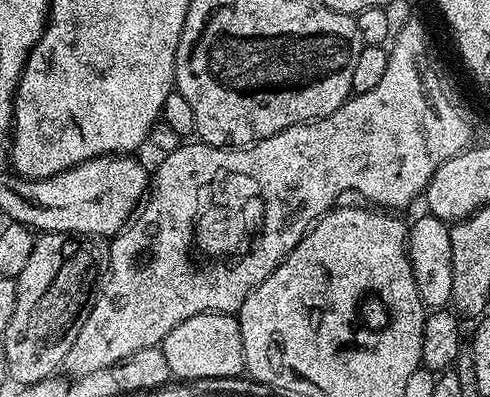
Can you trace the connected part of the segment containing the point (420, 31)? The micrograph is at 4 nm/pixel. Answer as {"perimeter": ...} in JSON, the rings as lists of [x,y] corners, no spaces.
{"perimeter":[[[408,23],[404,28],[395,32],[394,38],[391,40],[390,46],[388,47],[388,60],[386,61],[386,74],[378,80],[378,85],[374,85],[374,89],[370,89],[370,93],[362,93],[361,95],[353,94],[346,102],[339,107],[334,109],[334,113],[330,113],[324,119],[313,119],[311,123],[299,123],[293,127],[287,127],[282,129],[282,133],[278,133],[274,137],[266,137],[262,141],[252,144],[251,147],[242,147],[239,149],[221,149],[218,147],[211,147],[209,143],[202,143],[199,141],[181,142],[178,149],[174,149],[169,155],[163,156],[157,165],[156,171],[154,167],[154,174],[150,179],[150,190],[143,200],[142,206],[139,208],[138,214],[125,226],[123,231],[117,233],[117,235],[111,240],[110,246],[107,248],[106,254],[108,256],[108,274],[101,286],[100,296],[94,301],[94,309],[90,309],[90,317],[86,317],[86,325],[82,325],[82,329],[78,332],[78,337],[74,340],[74,345],[70,349],[70,353],[66,353],[64,358],[63,370],[69,371],[72,377],[81,377],[89,375],[90,373],[98,373],[98,369],[106,369],[110,365],[114,365],[118,361],[122,361],[122,357],[130,357],[130,353],[138,353],[138,349],[146,349],[147,347],[154,347],[163,344],[164,338],[170,333],[170,329],[174,329],[174,325],[182,325],[182,321],[186,321],[190,317],[195,315],[201,315],[207,311],[216,311],[219,315],[230,315],[239,312],[240,306],[246,301],[246,297],[251,291],[258,285],[262,285],[262,281],[266,281],[266,277],[270,277],[270,273],[274,273],[274,269],[278,269],[278,265],[281,263],[286,256],[292,252],[292,250],[299,245],[302,241],[302,237],[306,234],[309,229],[320,222],[321,215],[327,215],[333,207],[337,206],[338,200],[336,199],[339,195],[344,195],[347,191],[353,191],[356,195],[361,195],[361,200],[367,201],[369,204],[375,205],[380,209],[396,209],[392,207],[408,207],[415,199],[419,200],[423,196],[424,191],[428,188],[428,182],[430,177],[434,177],[434,173],[438,169],[438,165],[442,165],[442,161],[446,161],[450,157],[454,157],[459,151],[465,150],[469,146],[470,140],[470,128],[468,123],[461,117],[458,109],[454,107],[447,100],[446,93],[443,91],[443,82],[438,71],[432,68],[432,59],[428,56],[428,35],[424,32],[424,27],[420,23]]]}

